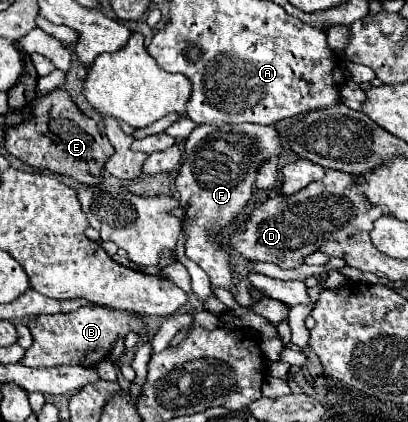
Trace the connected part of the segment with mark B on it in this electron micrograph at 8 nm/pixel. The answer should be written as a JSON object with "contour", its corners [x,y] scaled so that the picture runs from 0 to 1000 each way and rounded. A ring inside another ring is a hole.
{"contour":[[[199,725],[184,739],[164,744],[115,744],[115,749],[91,749],[71,758],[71,782],[81,791],[81,820],[61,834],[51,863],[71,872],[130,872],[130,867],[203,867],[203,872],[233,872],[243,858],[262,853],[282,810],[306,801],[316,787],[336,787],[341,796],[360,791],[360,768],[350,763],[346,749],[331,749],[326,739],[292,739],[252,725]]]}

